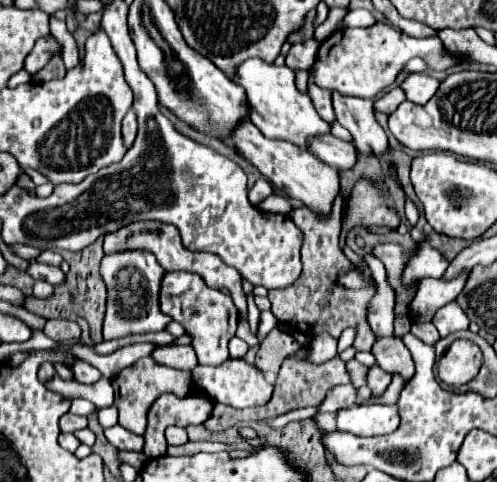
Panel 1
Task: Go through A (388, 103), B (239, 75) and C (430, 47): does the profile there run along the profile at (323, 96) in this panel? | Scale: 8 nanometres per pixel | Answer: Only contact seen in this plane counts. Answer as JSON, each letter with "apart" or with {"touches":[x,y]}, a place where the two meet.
{"A":"apart","B":{"touches":[316,110]},"C":{"touches":[317,84]}}

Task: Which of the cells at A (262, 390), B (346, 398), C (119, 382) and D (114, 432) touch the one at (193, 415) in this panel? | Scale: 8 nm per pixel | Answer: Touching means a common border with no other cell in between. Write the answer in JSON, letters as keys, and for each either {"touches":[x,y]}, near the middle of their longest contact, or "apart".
{"A":{"touches":[205,393]},"B":"apart","C":{"touches":[158,398]},"D":{"touches":[144,443]}}

